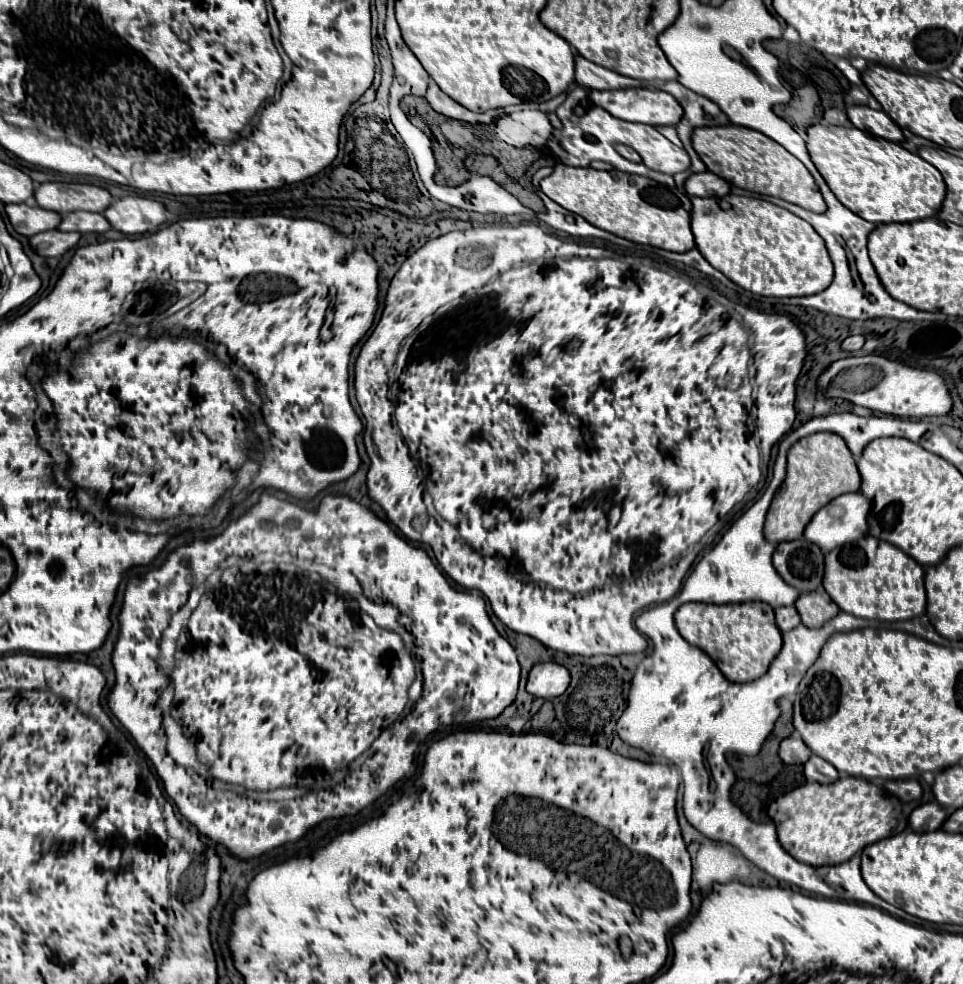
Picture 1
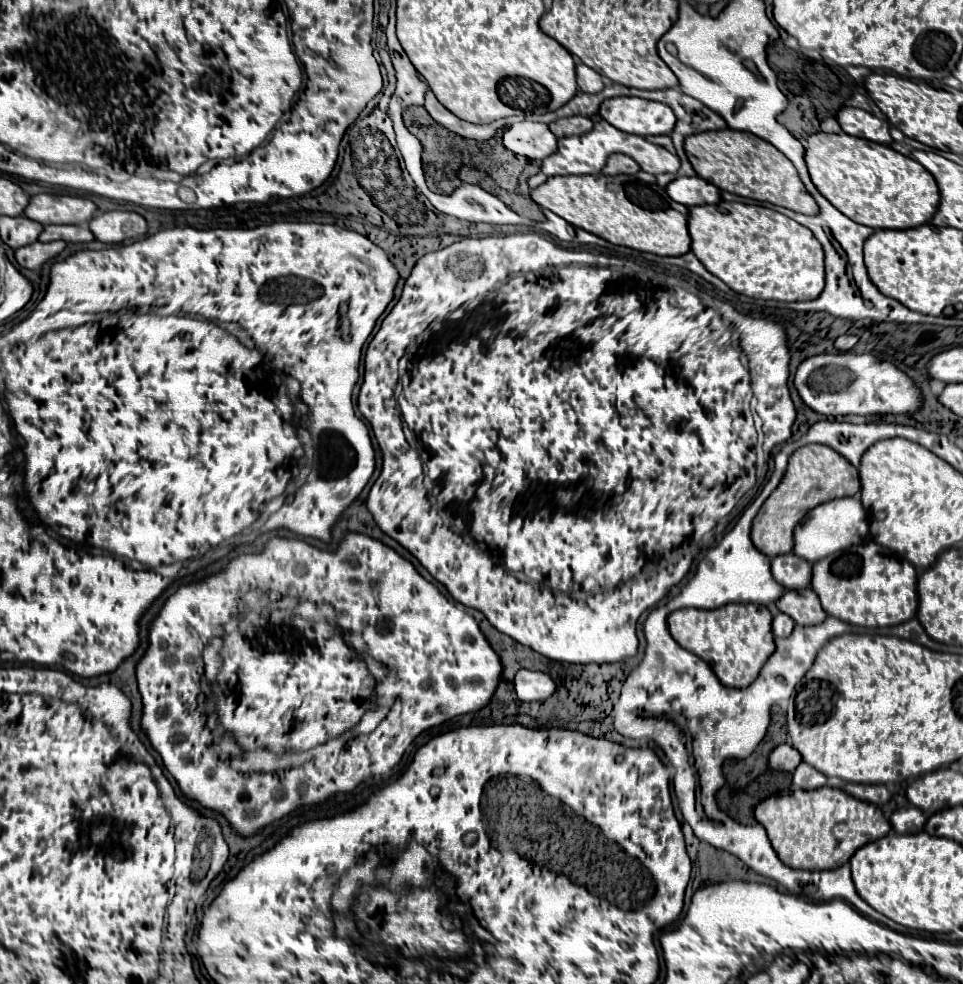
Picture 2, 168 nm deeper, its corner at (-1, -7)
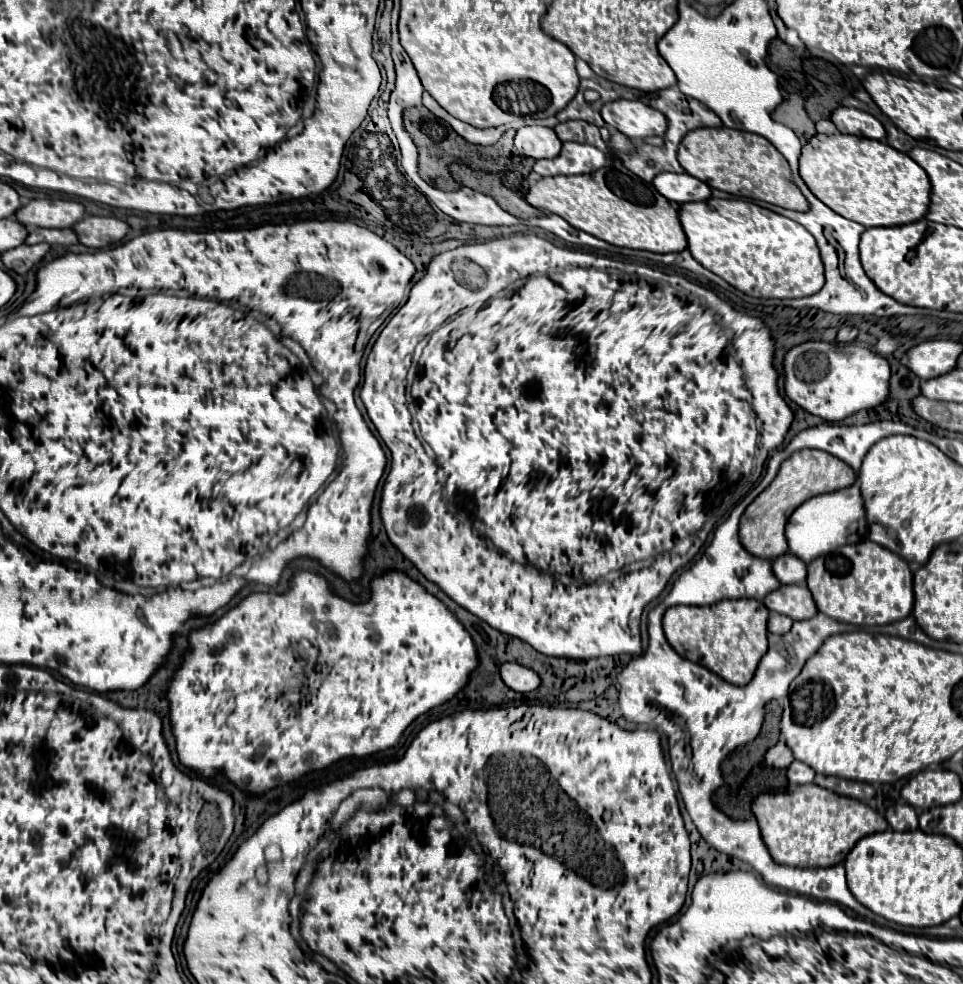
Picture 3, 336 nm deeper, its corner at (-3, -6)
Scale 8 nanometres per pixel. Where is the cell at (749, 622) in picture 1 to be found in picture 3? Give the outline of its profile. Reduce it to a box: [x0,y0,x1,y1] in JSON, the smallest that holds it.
[664,600,768,686]

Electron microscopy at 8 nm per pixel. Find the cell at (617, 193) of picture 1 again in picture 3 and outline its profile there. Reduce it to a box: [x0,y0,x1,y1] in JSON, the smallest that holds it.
[526,162,688,252]

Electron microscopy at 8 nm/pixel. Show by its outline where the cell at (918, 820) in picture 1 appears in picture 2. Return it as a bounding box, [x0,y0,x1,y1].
[890,807,926,833]

